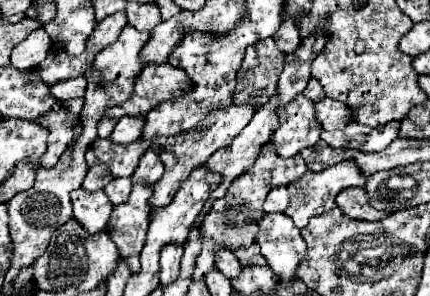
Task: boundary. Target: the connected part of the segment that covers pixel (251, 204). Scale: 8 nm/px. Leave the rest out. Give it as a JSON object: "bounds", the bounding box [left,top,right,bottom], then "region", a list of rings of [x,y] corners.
{"bounds":[192,146,308,280],"region":[[[262,146],[252,168],[244,176],[240,176],[238,180],[232,182],[226,196],[222,200],[216,200],[212,206],[212,212],[204,218],[202,228],[200,228],[204,248],[196,260],[196,270],[194,270],[192,280],[204,280],[206,272],[210,272],[214,268],[214,250],[218,250],[222,244],[226,244],[226,248],[230,248],[230,250],[252,244],[254,236],[258,234],[258,222],[264,216],[262,204],[264,204],[270,188],[272,186],[286,186],[286,184],[298,180],[306,170],[308,170],[306,162],[302,160],[300,154],[296,154],[292,158],[280,158],[274,148]]]}

